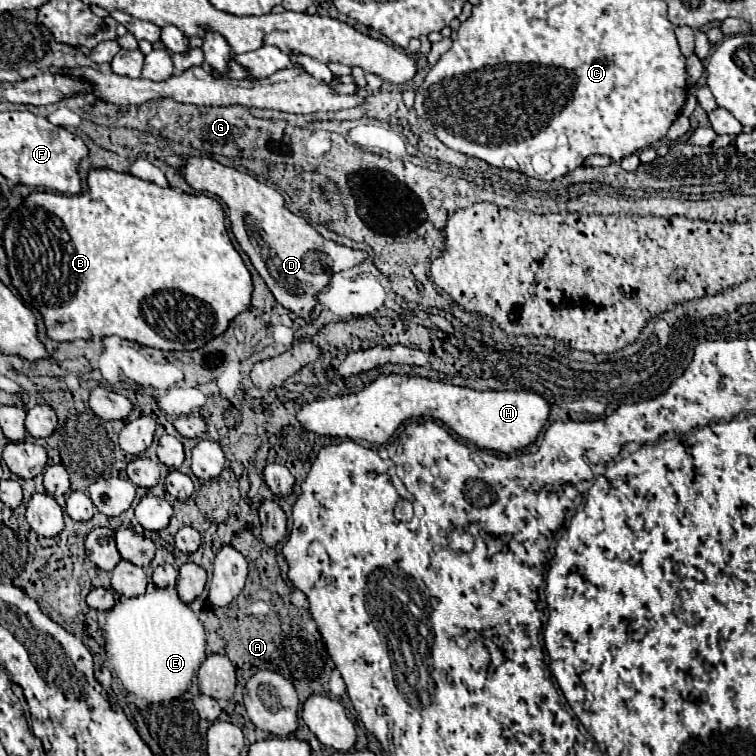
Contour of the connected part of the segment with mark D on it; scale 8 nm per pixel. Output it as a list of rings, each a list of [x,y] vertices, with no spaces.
[[[184,157],[180,173],[192,189],[218,195],[232,209],[228,213],[232,233],[250,257],[254,269],[276,301],[304,319],[310,317],[310,311],[316,305],[316,293],[328,285],[332,273],[350,269],[368,257],[364,251],[348,249],[324,239],[302,217],[296,217],[284,207],[284,199],[276,189],[256,181],[248,173],[224,167],[210,157]]]

